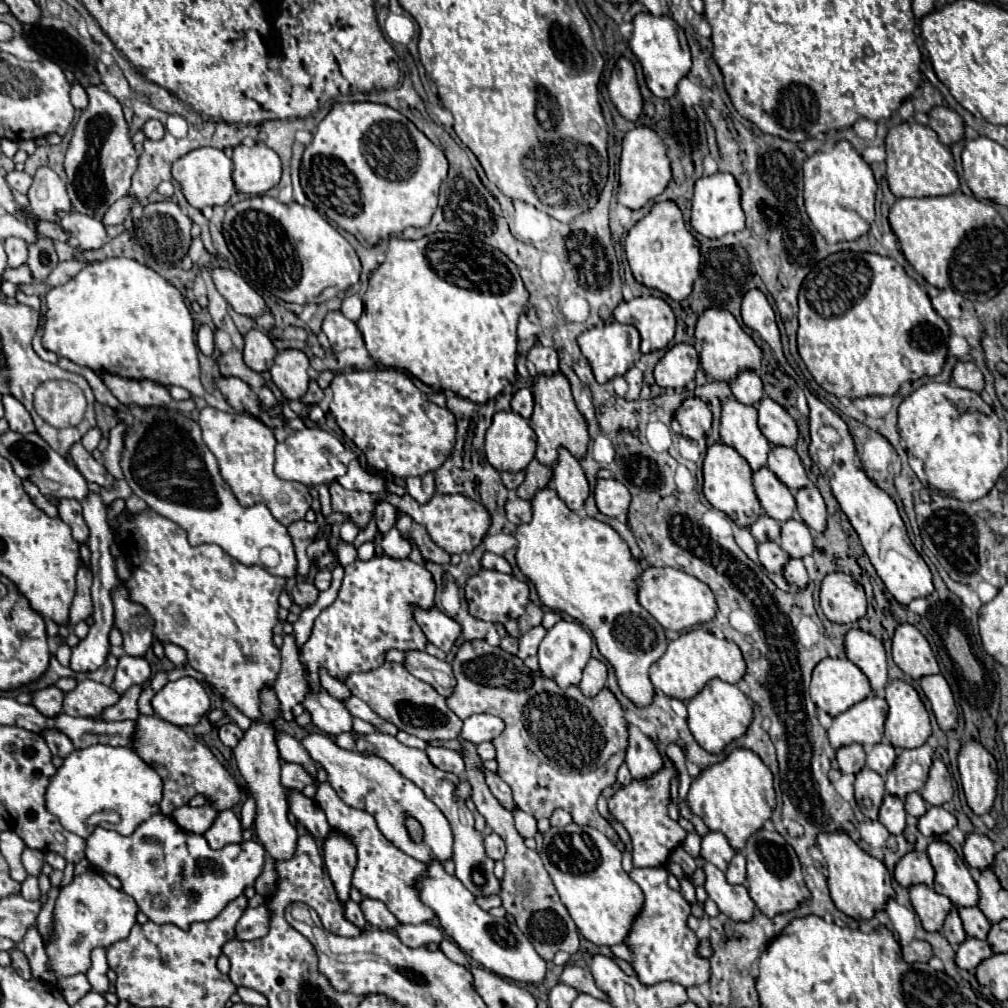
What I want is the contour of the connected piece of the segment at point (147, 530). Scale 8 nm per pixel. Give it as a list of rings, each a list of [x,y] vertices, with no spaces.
[[[151,508],[137,514],[121,512],[117,516],[115,542],[131,562],[131,578],[125,580],[123,586],[129,592],[129,600],[139,602],[153,616],[153,636],[161,644],[171,642],[181,646],[189,656],[191,668],[203,672],[207,682],[213,682],[239,712],[251,718],[251,722],[259,722],[263,718],[259,694],[263,688],[273,688],[281,666],[279,650],[271,642],[271,630],[279,620],[279,594],[285,588],[285,578],[271,576],[261,566],[247,568],[237,560],[231,560],[231,556],[215,544],[193,548],[187,542],[187,532],[179,524],[163,518]]]

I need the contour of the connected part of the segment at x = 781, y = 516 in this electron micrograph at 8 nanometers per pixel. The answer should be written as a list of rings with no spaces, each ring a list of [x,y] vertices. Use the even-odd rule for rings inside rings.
[[[761,468],[753,474],[753,488],[767,516],[777,522],[787,522],[793,518],[795,498],[789,488],[783,488],[783,484],[775,480],[775,474],[769,468]]]

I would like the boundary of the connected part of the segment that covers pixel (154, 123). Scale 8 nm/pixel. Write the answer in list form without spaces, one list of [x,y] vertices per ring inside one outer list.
[[[147,120],[141,130],[143,130],[143,134],[145,134],[149,140],[161,140],[163,134],[165,134],[165,128],[163,128],[163,124],[161,124],[159,120]]]

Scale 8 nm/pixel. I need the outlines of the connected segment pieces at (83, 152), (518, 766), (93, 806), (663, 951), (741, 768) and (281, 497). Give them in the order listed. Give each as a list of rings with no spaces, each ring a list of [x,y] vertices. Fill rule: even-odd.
[[[97,86],[87,88],[89,106],[81,112],[75,134],[65,154],[67,192],[77,212],[101,218],[105,210],[129,192],[131,176],[137,170],[137,152],[129,138],[129,128],[123,118],[121,104]]]
[[[485,640],[465,642],[457,650],[451,668],[457,684],[453,694],[447,698],[447,706],[461,720],[469,718],[471,714],[485,712],[499,716],[505,722],[505,730],[493,738],[493,746],[497,752],[497,776],[509,784],[515,806],[533,818],[549,818],[553,810],[563,808],[573,816],[575,824],[597,828],[621,852],[625,852],[625,844],[615,828],[597,812],[597,798],[607,786],[617,782],[617,770],[625,762],[625,752],[629,746],[629,722],[625,718],[625,708],[619,704],[613,692],[603,688],[597,696],[587,698],[577,686],[559,688],[551,678],[529,670],[521,658],[503,652],[499,646],[489,646]]]
[[[93,744],[89,748],[75,748],[63,760],[49,780],[45,806],[53,816],[59,818],[65,830],[81,838],[87,838],[93,832],[93,826],[85,822],[93,812],[113,810],[121,816],[119,824],[115,824],[115,832],[121,836],[131,836],[139,824],[159,812],[161,790],[163,782],[159,780],[159,774],[147,766],[133,748]]]
[[[663,866],[633,868],[629,876],[633,882],[639,884],[645,894],[643,908],[635,916],[631,930],[625,938],[625,946],[631,952],[631,966],[639,982],[645,986],[653,986],[659,982],[677,982],[685,988],[705,984],[711,976],[710,961],[698,957],[699,938],[687,926],[689,904],[679,892],[667,886],[669,872]]]
[[[735,748],[725,760],[707,766],[697,778],[693,778],[687,804],[693,814],[709,826],[709,830],[723,832],[735,850],[743,850],[747,836],[763,828],[765,820],[769,820],[775,810],[773,774],[755,752]]]
[[[207,406],[201,410],[199,426],[203,430],[203,442],[219,460],[221,476],[229,484],[229,488],[233,490],[241,506],[265,504],[271,510],[273,518],[285,526],[289,526],[295,520],[305,518],[313,502],[309,496],[309,490],[303,488],[303,484],[279,480],[275,476],[273,450],[275,450],[277,440],[263,422],[245,414],[227,414],[227,412]]]

